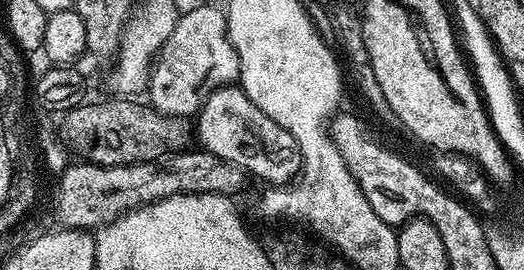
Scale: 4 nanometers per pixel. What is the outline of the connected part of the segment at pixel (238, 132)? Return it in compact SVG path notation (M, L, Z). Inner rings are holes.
M238 85L216 89L197 108L196 143L201 150L245 168L253 178L255 175L263 179L266 185L292 183L302 169L302 154L298 152L296 137L272 121Z

